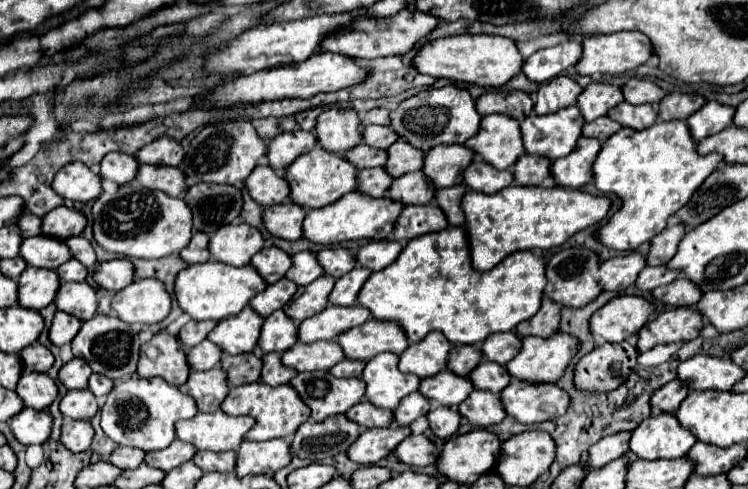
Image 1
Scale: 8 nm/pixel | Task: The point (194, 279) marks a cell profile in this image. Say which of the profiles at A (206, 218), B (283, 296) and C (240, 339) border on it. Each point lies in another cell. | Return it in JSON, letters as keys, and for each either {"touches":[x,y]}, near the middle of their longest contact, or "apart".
{"A":"apart","B":{"touches":[256,295]},"C":{"touches":[231,315]}}

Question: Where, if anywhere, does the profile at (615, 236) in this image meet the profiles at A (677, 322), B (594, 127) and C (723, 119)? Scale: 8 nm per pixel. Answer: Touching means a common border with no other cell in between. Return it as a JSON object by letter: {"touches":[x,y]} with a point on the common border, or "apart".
{"A":"apart","B":{"touches":[611,135]},"C":{"touches":[690,133]}}

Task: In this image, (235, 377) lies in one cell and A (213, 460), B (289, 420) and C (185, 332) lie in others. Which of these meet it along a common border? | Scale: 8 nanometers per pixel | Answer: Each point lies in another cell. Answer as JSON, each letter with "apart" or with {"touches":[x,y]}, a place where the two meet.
{"A":"apart","B":{"touches":[244,384]},"C":"apart"}

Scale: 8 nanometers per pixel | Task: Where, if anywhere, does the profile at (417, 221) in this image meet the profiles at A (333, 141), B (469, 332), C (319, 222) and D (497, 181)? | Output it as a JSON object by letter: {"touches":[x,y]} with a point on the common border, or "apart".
{"A":"apart","B":{"touches":[429,233]},"C":{"touches":[395,221]},"D":"apart"}

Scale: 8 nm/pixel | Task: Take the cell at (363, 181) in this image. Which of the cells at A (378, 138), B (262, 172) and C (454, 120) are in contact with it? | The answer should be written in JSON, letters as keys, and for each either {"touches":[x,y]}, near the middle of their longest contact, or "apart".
{"A":"apart","B":"apart","C":"apart"}

